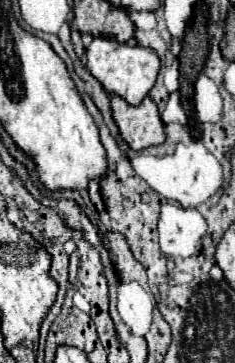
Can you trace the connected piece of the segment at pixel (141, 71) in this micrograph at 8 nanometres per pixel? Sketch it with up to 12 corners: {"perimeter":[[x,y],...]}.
{"perimeter":[[93,38],[85,66],[131,106],[159,72],[151,48]]}

